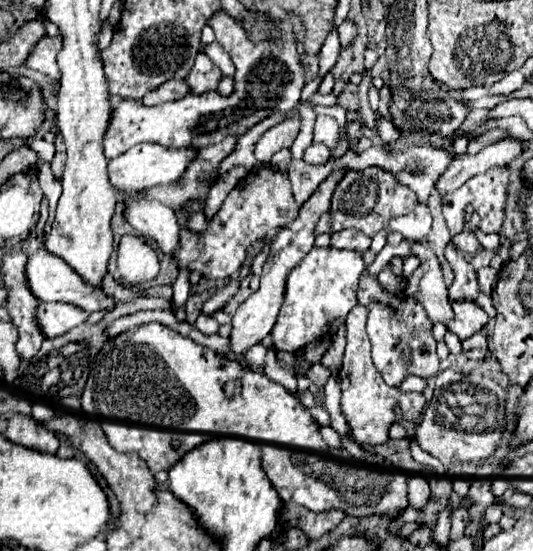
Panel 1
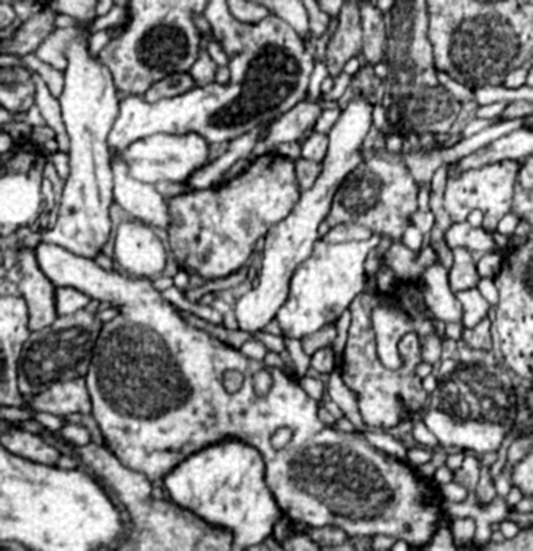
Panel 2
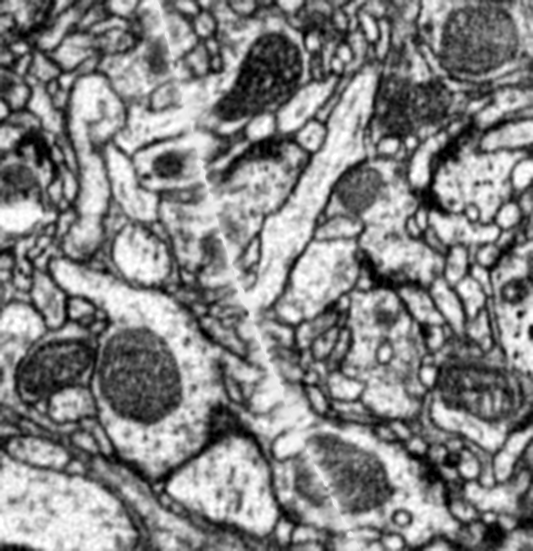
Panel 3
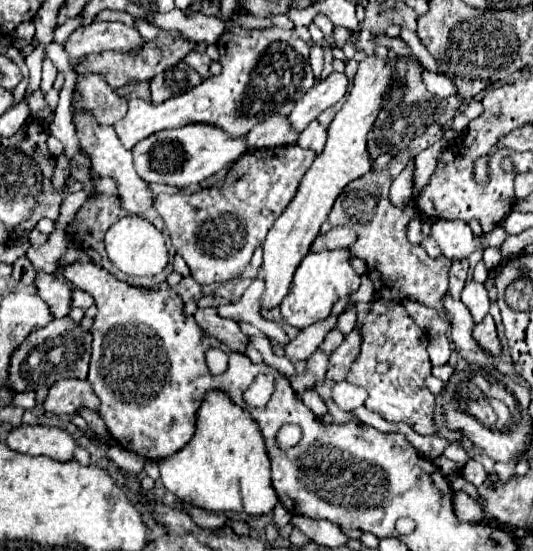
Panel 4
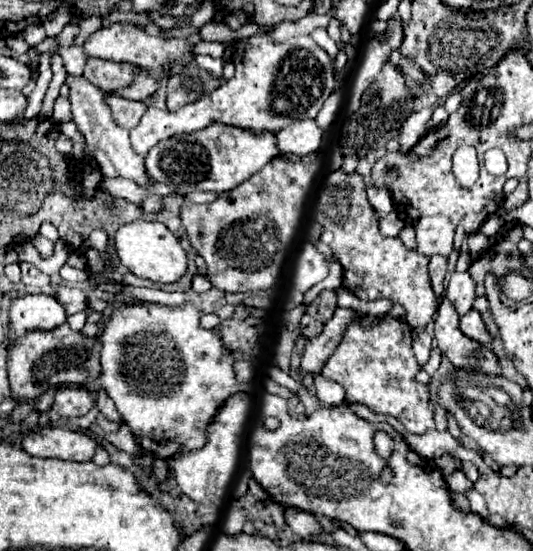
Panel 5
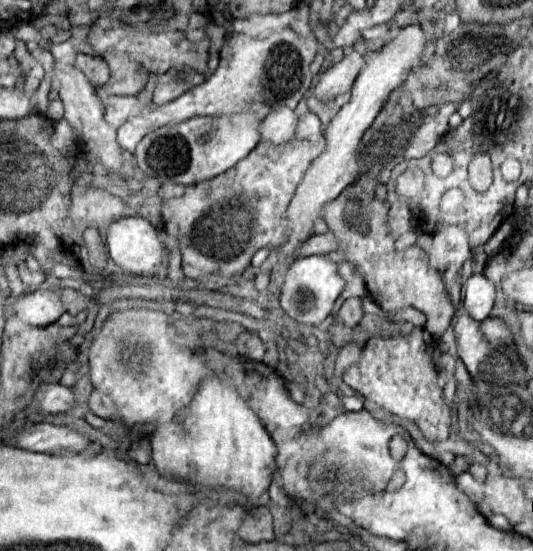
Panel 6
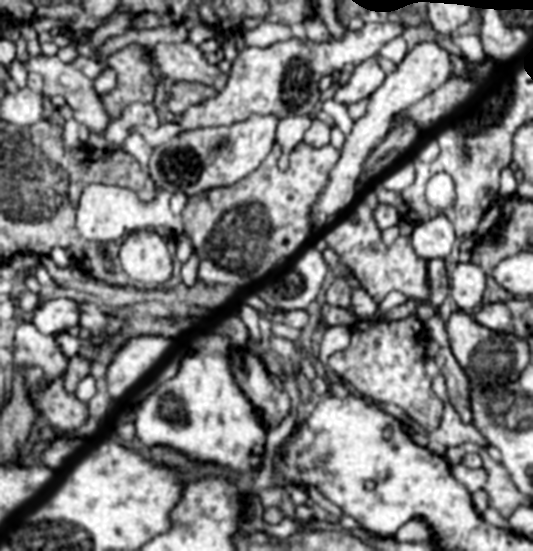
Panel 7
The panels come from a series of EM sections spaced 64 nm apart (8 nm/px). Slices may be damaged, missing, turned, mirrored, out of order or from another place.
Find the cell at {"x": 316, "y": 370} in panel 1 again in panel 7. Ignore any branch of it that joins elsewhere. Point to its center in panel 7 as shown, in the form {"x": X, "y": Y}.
{"x": 335, "y": 316}

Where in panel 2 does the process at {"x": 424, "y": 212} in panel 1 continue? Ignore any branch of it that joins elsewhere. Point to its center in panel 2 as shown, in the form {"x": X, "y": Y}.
{"x": 423, "y": 220}

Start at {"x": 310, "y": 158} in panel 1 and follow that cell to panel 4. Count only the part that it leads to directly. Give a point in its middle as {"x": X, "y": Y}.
{"x": 315, "y": 136}

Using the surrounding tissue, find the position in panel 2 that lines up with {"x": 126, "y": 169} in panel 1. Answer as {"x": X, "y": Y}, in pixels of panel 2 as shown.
{"x": 127, "y": 163}

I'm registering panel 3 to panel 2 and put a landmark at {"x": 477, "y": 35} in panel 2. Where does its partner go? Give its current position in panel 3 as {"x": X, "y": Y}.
{"x": 474, "y": 27}

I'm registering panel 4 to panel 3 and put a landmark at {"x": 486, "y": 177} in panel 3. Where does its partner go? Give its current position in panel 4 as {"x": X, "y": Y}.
{"x": 489, "y": 185}

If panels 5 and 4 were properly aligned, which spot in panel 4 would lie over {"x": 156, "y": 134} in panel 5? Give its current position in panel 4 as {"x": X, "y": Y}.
{"x": 142, "y": 129}

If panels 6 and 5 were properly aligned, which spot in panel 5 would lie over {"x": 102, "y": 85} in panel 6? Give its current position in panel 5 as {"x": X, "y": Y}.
{"x": 113, "y": 89}

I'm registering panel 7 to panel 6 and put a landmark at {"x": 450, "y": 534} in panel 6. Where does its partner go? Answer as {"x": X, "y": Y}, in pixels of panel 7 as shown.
{"x": 444, "y": 528}

